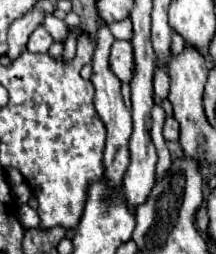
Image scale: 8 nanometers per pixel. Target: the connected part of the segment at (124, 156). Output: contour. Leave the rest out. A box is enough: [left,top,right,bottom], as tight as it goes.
[92,26,132,190]

